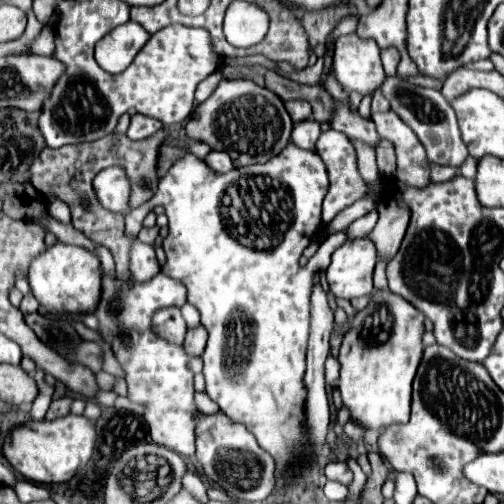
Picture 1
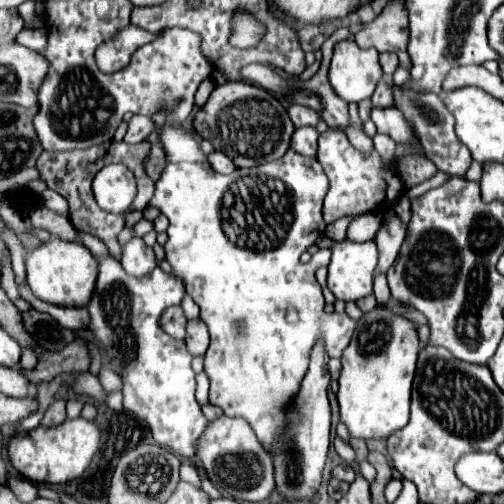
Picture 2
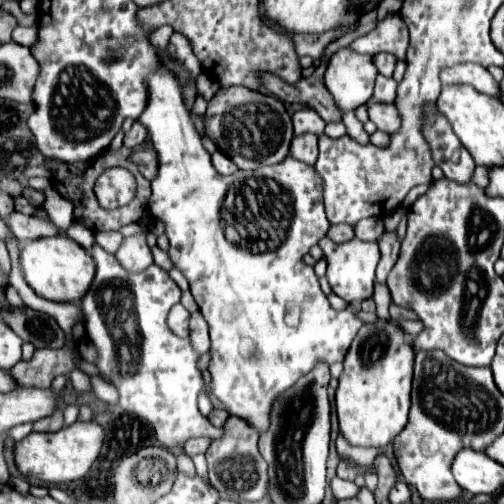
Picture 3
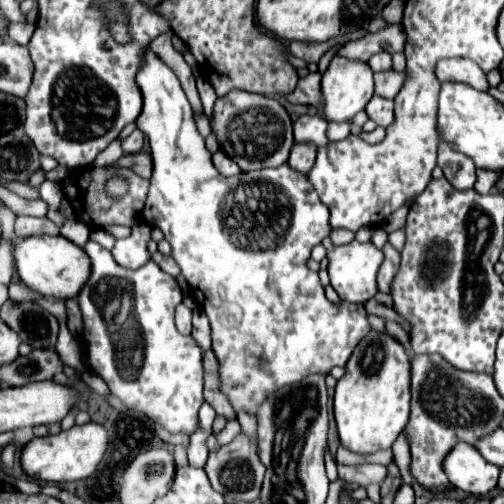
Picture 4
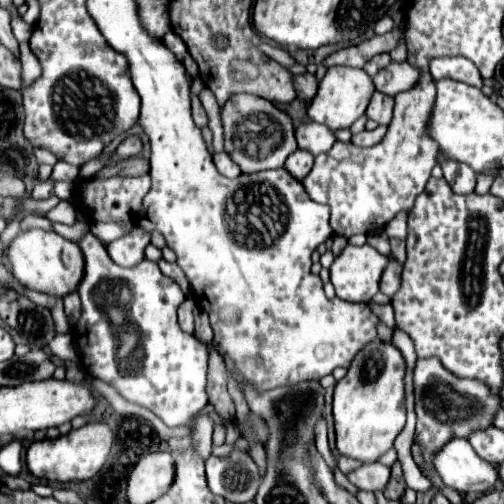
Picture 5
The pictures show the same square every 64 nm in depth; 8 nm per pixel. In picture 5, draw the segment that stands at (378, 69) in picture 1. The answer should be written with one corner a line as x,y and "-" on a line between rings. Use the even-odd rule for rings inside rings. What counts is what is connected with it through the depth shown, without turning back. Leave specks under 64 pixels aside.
338,66
338,68
330,68
326,72
326,76
322,78
316,96
312,98
310,106
308,106
308,116
312,122
324,124
330,130
344,130
350,128
366,110
370,96
374,92
374,84
372,78
360,70
360,68
346,68
346,66

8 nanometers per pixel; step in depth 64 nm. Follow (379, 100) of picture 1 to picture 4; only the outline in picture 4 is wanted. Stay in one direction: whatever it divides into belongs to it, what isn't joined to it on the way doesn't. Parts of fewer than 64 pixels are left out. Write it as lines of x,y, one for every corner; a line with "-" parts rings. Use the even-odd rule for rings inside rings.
388,70
388,72
378,72
374,74
374,82
376,82
376,94
384,96
384,98
394,98
400,88
404,86
408,78
408,72
396,72
396,70

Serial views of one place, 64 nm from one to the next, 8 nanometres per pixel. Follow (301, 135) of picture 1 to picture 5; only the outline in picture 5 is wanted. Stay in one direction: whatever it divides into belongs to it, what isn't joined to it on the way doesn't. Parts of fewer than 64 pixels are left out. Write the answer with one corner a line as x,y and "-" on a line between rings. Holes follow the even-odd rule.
296,150
284,164
284,168
296,178
296,180
304,180
308,176
308,172
312,170
312,164
314,164
314,158
304,152
304,150

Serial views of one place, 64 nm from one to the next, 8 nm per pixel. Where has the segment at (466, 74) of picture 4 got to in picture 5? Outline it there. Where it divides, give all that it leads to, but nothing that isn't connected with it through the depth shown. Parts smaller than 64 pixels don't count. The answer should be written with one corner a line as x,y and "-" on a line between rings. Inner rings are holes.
440,56
430,62
430,74
434,80
440,78
452,78
464,84
470,84
474,88
482,88
482,76
478,68
462,56

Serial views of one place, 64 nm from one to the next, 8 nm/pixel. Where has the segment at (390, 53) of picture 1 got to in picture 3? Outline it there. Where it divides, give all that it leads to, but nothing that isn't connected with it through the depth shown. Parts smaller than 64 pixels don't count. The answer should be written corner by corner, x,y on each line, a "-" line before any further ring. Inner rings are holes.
386,52
376,54
376,56
374,56
374,64
376,64
376,68
378,68
380,74
384,74
384,76
392,76
394,66
396,66
396,56
386,54

